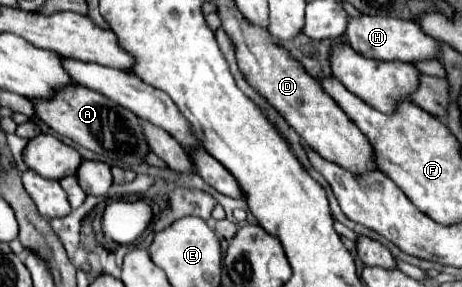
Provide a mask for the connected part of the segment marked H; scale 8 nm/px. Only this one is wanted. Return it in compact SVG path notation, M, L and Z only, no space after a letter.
M348 16L346 38L350 46L374 60L402 60L402 62L416 62L416 60L432 60L438 56L438 42L422 32L422 28L414 20L400 20L388 16Z

